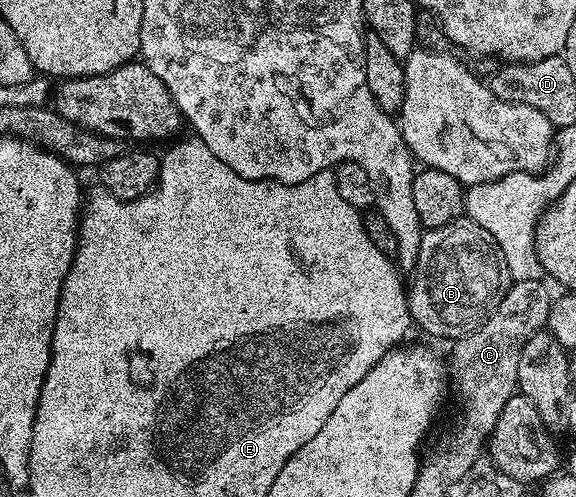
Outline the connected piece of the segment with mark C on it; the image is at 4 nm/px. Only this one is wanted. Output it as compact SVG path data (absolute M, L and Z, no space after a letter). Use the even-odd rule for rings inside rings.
M523 280L510 283L500 302L494 308L494 313L485 320L483 326L471 334L463 336L452 343L451 358L449 357L449 376L455 382L458 396L465 400L463 424L454 426L451 432L451 450L447 456L441 456L441 464L465 464L470 472L477 467L481 456L483 458L491 430L498 422L499 413L518 391L519 361L523 347L535 333L542 331L547 325L553 294L550 294L546 281Z

